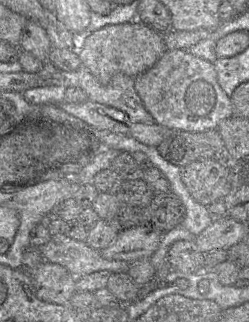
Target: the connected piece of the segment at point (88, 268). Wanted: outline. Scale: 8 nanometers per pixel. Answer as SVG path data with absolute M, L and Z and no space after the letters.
M54 234L51 239L38 248L43 259L65 267L75 277L82 277L101 269L112 269L119 273L123 260L108 260L100 251L91 248L86 242L78 241L65 234Z

